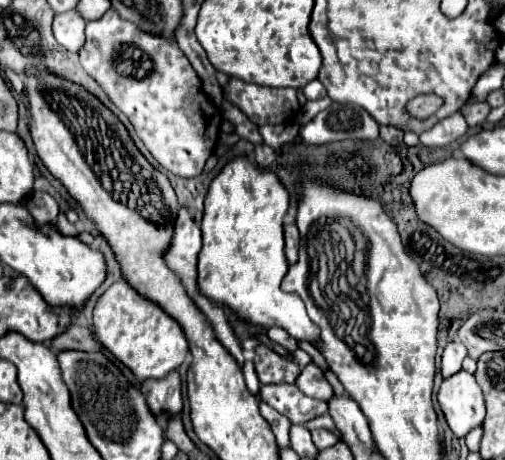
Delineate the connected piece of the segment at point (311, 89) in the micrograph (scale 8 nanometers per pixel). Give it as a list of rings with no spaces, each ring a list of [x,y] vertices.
[[[319,79],[307,83],[303,91],[305,91],[305,97],[307,97],[307,99],[319,99],[319,97],[325,97],[325,95],[327,95],[327,91],[325,91],[323,83],[319,83]]]

